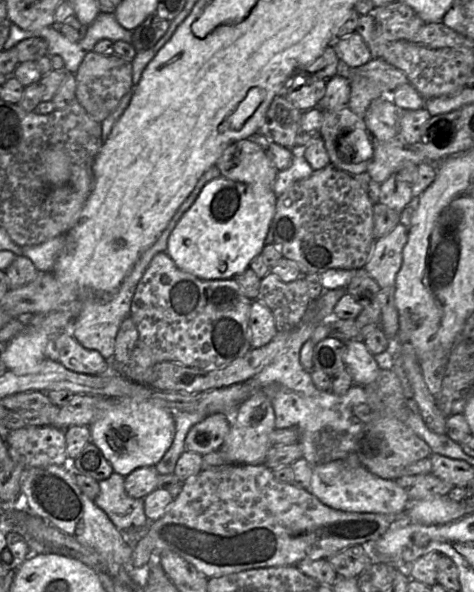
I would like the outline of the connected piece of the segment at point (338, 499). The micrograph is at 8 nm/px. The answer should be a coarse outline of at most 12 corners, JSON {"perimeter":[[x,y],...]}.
{"perimeter":[[345,460],[313,466],[307,490],[344,512],[397,514],[396,480]]}

